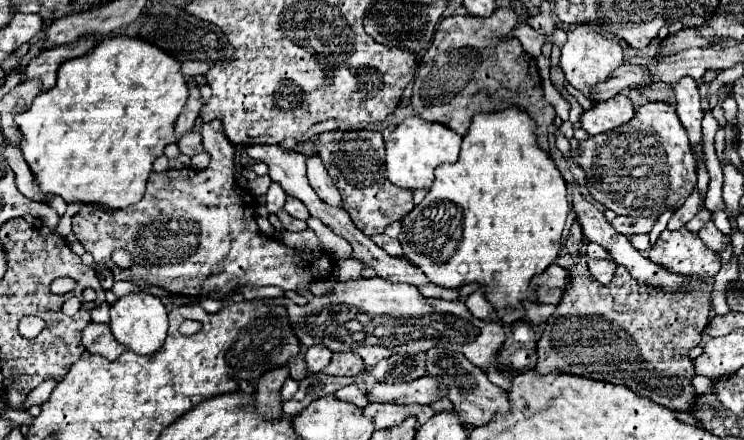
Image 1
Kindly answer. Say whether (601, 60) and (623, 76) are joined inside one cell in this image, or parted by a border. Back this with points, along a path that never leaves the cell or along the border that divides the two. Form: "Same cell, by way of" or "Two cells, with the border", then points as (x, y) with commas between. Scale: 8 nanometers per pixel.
Two cells, with the border (591, 99), (592, 89), (608, 79), (625, 62)

